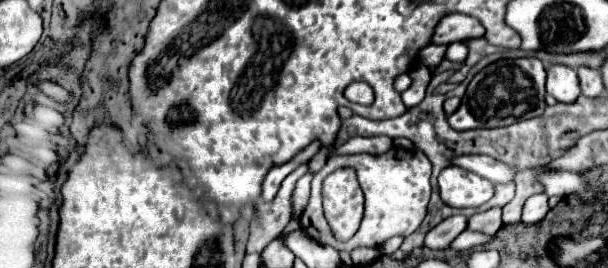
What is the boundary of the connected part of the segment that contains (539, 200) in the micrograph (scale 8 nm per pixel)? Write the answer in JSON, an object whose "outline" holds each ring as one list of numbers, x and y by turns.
{"outline":[[534,194,524,202,524,210,522,210,522,220,526,224,536,224,540,222,546,212,548,212,548,196,546,194]]}

